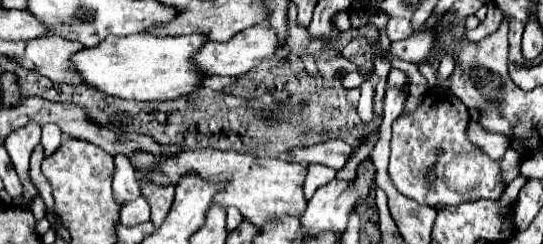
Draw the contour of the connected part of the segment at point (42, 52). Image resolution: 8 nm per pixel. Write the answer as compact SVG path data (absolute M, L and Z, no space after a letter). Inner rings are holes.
M61 36L35 38L27 42L25 54L17 58L17 62L29 70L35 70L47 76L51 82L65 82L65 84L81 86L83 78L75 70L75 64L71 62L71 58L83 48L85 46L81 42L71 42Z

